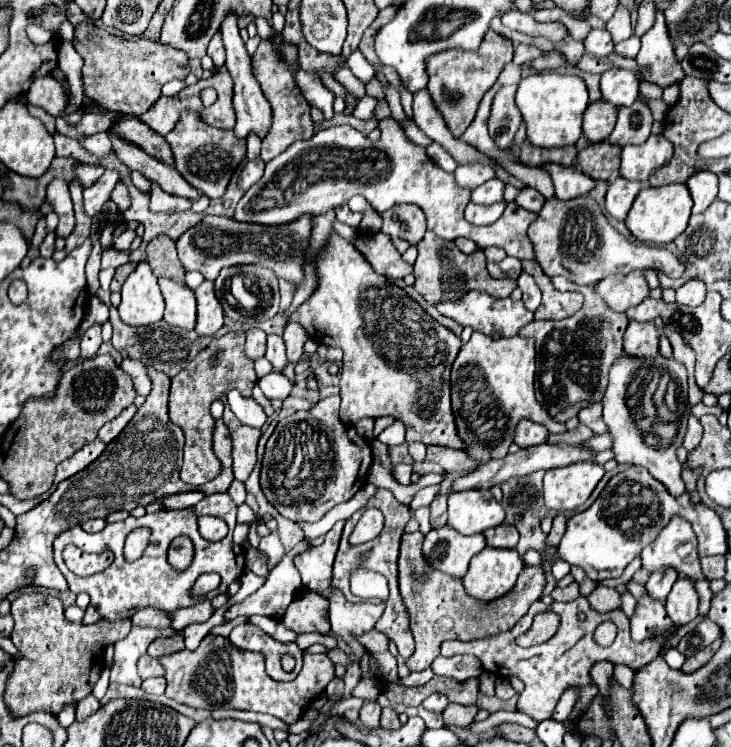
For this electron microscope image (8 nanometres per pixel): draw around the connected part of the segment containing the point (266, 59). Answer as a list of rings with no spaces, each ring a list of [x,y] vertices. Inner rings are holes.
[[[277,33],[273,40],[264,39],[260,43],[260,47],[256,49],[256,55],[252,57],[256,79],[262,85],[266,99],[272,105],[272,125],[270,125],[268,135],[264,137],[264,145],[262,145],[262,153],[260,153],[260,157],[264,161],[274,159],[278,153],[282,153],[294,141],[310,139],[314,135],[314,119],[310,115],[310,105],[294,82],[293,70],[299,66],[297,54],[297,47],[286,43],[281,33]],[[277,41],[282,47],[281,49],[279,49]]]

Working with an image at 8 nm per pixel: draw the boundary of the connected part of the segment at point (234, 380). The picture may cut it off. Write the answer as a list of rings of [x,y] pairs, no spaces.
[[[244,331],[226,333],[220,339],[214,339],[206,349],[202,349],[190,365],[186,365],[174,379],[170,387],[170,401],[168,401],[168,415],[174,425],[184,431],[186,445],[184,445],[184,465],[180,469],[180,479],[192,485],[204,485],[210,479],[220,475],[220,459],[212,449],[212,435],[214,435],[214,419],[210,415],[210,403],[216,401],[220,395],[226,395],[230,389],[238,389],[242,395],[250,395],[258,377],[254,369],[254,362],[244,353]]]

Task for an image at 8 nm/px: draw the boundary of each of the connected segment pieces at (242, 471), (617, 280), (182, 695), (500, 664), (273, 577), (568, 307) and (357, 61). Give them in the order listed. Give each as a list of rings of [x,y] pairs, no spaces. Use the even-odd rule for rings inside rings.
[[[220,397],[220,401],[226,405],[224,409],[224,423],[230,429],[232,437],[232,459],[234,459],[234,477],[238,481],[246,481],[256,465],[256,445],[260,439],[260,429],[242,425],[234,413],[230,413],[226,397]]]
[[[642,271],[606,277],[604,281],[598,281],[594,285],[594,289],[596,289],[596,293],[600,293],[604,303],[616,311],[626,311],[628,307],[642,303],[650,291]]]
[[[206,635],[196,651],[178,651],[168,657],[158,657],[160,665],[166,671],[166,697],[184,703],[194,709],[244,709],[270,713],[280,717],[288,725],[296,723],[302,713],[312,705],[316,697],[320,697],[326,685],[334,679],[334,663],[324,655],[304,657],[304,667],[294,681],[274,681],[264,671],[264,657],[260,653],[244,651],[244,665],[240,665],[240,649],[236,649],[226,637]],[[204,665],[204,669],[200,669]]]
[[[578,597],[570,603],[552,603],[550,605],[550,611],[554,611],[558,617],[560,617],[560,625],[558,625],[558,631],[552,639],[540,643],[540,645],[534,645],[534,647],[518,647],[516,645],[516,637],[526,633],[532,625],[532,617],[536,613],[540,613],[544,607],[540,601],[536,601],[530,611],[506,633],[500,633],[500,635],[494,635],[494,637],[484,637],[484,639],[476,639],[476,641],[444,641],[442,643],[442,655],[444,657],[452,657],[452,655],[458,655],[458,653],[470,653],[470,655],[476,655],[484,669],[486,671],[492,671],[490,667],[494,669],[504,669],[504,673],[508,675],[516,675],[526,687],[516,703],[516,709],[530,715],[534,721],[544,721],[544,719],[550,719],[552,713],[554,713],[554,707],[562,695],[562,691],[570,685],[578,685],[582,689],[580,693],[580,699],[574,707],[574,713],[570,715],[570,719],[564,723],[566,729],[572,731],[572,721],[590,705],[596,689],[590,689],[594,683],[590,679],[590,667],[596,663],[596,661],[612,661],[614,665],[616,663],[624,663],[628,667],[632,667],[634,671],[644,667],[646,663],[650,663],[652,659],[656,659],[658,651],[660,651],[660,639],[648,639],[644,643],[634,643],[630,639],[630,627],[628,627],[628,617],[618,609],[618,611],[612,611],[612,613],[596,613],[586,597]],[[584,611],[586,613],[586,619],[580,621],[578,619],[578,613]],[[602,621],[612,621],[616,623],[618,627],[618,635],[616,635],[616,641],[610,645],[610,647],[598,647],[592,639],[594,635],[594,629],[602,623]]]
[[[303,540],[288,555],[278,563],[266,577],[264,587],[260,587],[256,593],[246,597],[242,603],[232,605],[224,617],[234,619],[238,615],[266,615],[270,619],[280,619],[290,605],[292,597],[302,589],[298,569],[294,567],[293,559],[298,552],[309,549],[309,545]]]
[[[522,261],[522,269],[534,277],[536,285],[542,291],[542,303],[536,309],[534,319],[566,319],[582,307],[582,295],[556,291],[536,261]]]
[[[358,49],[348,57],[348,67],[354,73],[354,77],[358,77],[364,83],[374,79],[374,67],[366,61],[366,57]]]

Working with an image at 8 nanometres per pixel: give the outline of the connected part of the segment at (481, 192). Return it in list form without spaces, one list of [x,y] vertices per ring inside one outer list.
[[[494,177],[494,179],[486,181],[484,185],[472,189],[470,201],[478,203],[478,205],[492,205],[496,201],[504,201],[504,187],[506,187],[506,183],[498,177]]]

